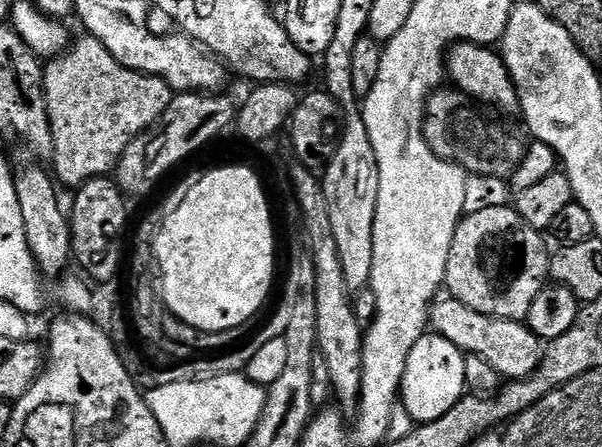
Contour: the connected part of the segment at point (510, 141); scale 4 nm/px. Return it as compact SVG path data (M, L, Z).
M452 87L441 88L429 97L424 108L424 137L436 157L460 166L469 175L511 178L524 162L526 141L511 133L502 122L484 118L483 111L466 94Z

